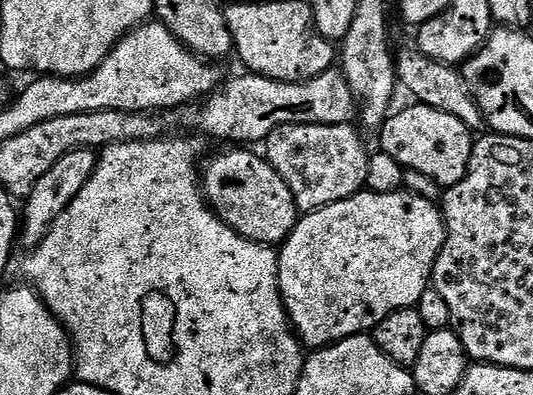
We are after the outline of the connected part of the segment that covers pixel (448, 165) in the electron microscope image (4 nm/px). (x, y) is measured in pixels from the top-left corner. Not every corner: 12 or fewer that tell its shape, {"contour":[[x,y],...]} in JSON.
{"contour":[[418,102],[388,115],[378,147],[441,186],[461,182],[472,129]]}

